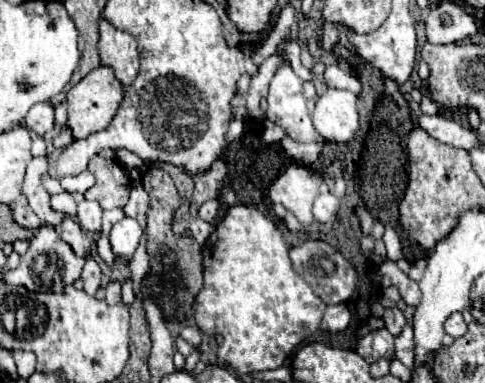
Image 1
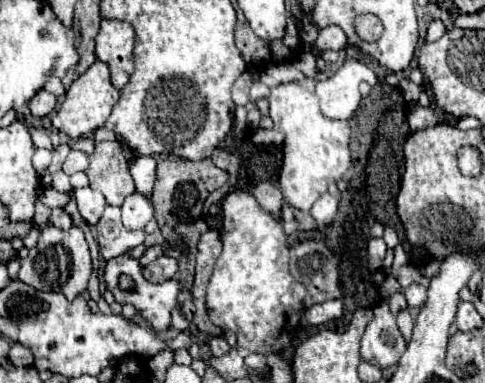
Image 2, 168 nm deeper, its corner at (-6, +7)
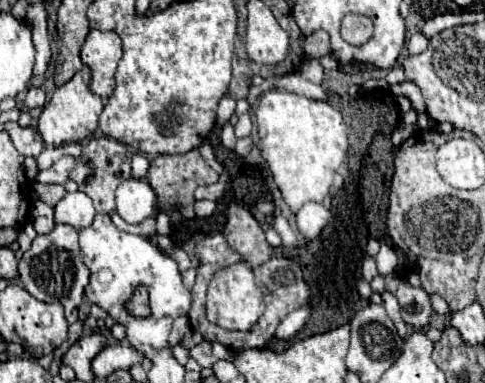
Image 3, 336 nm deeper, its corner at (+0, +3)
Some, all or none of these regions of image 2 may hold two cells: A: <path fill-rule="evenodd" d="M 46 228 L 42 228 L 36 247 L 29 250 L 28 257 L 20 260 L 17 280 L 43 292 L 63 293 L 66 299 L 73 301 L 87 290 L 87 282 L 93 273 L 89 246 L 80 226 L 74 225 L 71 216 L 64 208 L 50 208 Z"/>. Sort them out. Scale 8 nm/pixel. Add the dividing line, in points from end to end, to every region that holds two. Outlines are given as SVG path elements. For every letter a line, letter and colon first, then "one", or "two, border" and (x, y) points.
A: two, border (47, 224), (64, 230), (73, 225)

